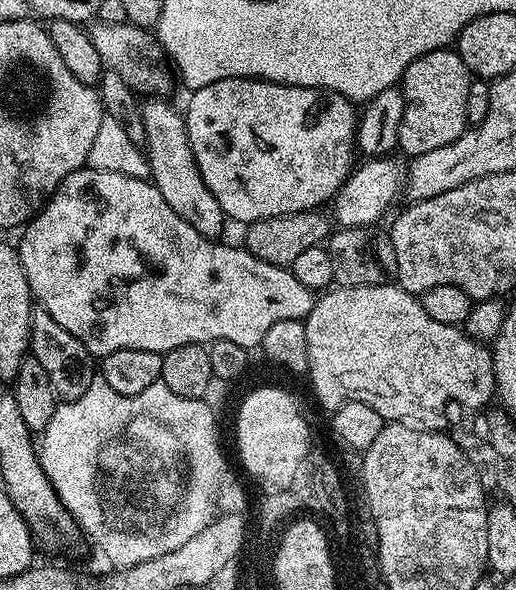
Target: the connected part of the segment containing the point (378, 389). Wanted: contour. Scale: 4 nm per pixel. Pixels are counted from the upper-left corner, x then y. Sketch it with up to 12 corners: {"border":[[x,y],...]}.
{"border":[[397,283],[304,318],[327,411],[438,431],[495,400],[492,352]]}

